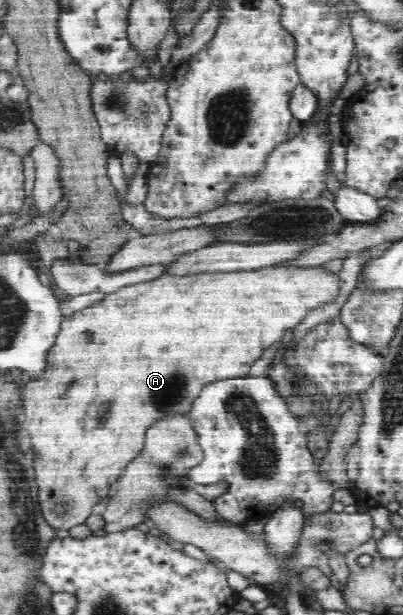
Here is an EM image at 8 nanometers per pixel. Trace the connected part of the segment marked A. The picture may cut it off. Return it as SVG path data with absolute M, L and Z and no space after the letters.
M275 265L260 268L259 270L245 270L245 272L204 272L197 274L186 274L185 276L163 275L151 281L144 281L120 288L118 292L105 296L84 310L65 319L62 323L60 333L56 336L55 344L48 352L48 364L40 377L31 380L21 388L23 408L25 408L25 424L23 430L29 434L31 444L37 452L35 462L35 474L39 484L39 502L45 520L54 529L69 530L74 526L83 524L92 513L95 504L104 502L103 496L109 496L109 486L117 482L117 476L123 472L123 468L137 458L137 454L143 450L145 444L145 430L158 422L157 418L163 419L167 415L188 415L194 400L201 394L206 384L215 382L219 378L237 378L237 374L247 374L251 360L259 360L261 354L277 344L283 334L297 326L311 310L319 309L320 306L335 302L339 296L341 282L339 275L321 266L296 267Z

